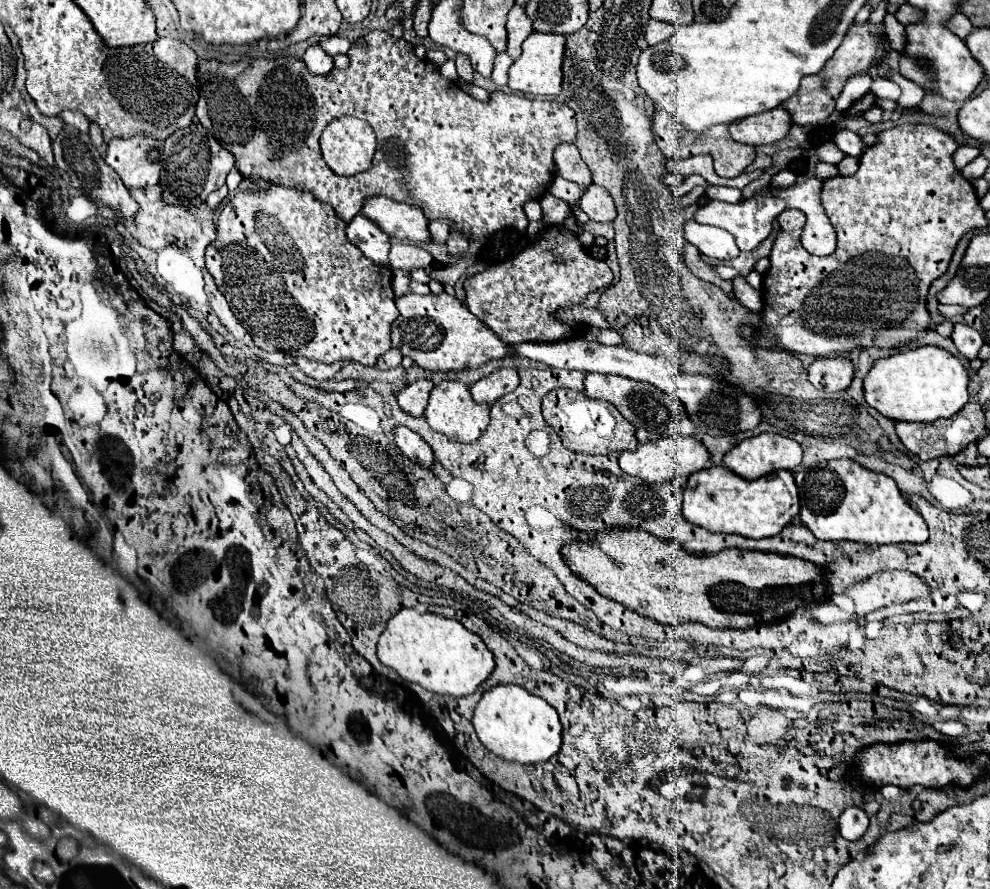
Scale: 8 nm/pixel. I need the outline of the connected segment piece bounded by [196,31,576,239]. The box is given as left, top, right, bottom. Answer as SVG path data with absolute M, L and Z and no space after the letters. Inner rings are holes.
M370 31L364 35L366 39L366 47L356 47L352 45L348 55L350 55L350 67L340 71L340 69L332 69L328 75L324 77L316 77L310 75L306 65L294 57L278 57L278 59L252 59L252 61L238 61L238 63L220 63L220 61L200 61L198 65L198 77L200 77L200 99L196 105L196 117L198 121L216 137L216 141L228 149L234 159L236 159L236 167L242 173L244 179L250 179L254 183L278 183L278 185L286 185L286 187L298 187L302 191L310 191L314 193L314 197L322 203L328 203L336 215L340 219L344 219L346 223L360 213L360 207L364 203L366 197L372 195L386 195L390 199L396 201L404 201L408 205L416 205L422 209L422 213L428 217L428 221L434 219L450 219L452 227L456 231L460 231L466 239L484 239L496 231L502 229L516 229L520 233L526 231L528 227L528 217L524 215L524 205L528 201L532 201L534 197L540 199L544 195L544 191L548 189L548 181L554 179L556 175L556 167L554 167L554 149L562 143L574 143L576 141L576 117L574 111L568 109L568 105L558 103L558 101L548 101L548 99L528 99L528 97L520 97L516 93L502 93L502 91L494 91L490 93L488 101L476 101L470 95L466 95L458 83L450 83L446 81L438 67L428 61L428 59L418 59L414 55L414 49L408 41L404 39L396 39L392 37L388 31ZM336 117L358 117L364 119L376 133L376 157L372 161L372 167L368 171L364 171L362 175L350 175L350 177L342 177L332 173L332 169L326 165L322 153L320 153L320 135L322 131L336 119Z

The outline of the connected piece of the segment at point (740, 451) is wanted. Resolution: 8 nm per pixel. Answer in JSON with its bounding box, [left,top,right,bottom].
[722,433,802,481]

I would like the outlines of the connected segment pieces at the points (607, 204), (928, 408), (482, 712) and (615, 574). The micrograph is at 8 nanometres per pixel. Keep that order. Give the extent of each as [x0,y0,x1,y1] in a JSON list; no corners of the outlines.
[[578,185,616,223],[864,345,970,423],[472,685,562,763],[564,529,830,629]]

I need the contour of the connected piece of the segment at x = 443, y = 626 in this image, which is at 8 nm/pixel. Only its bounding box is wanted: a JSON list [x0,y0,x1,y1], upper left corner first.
[378,609,494,697]

